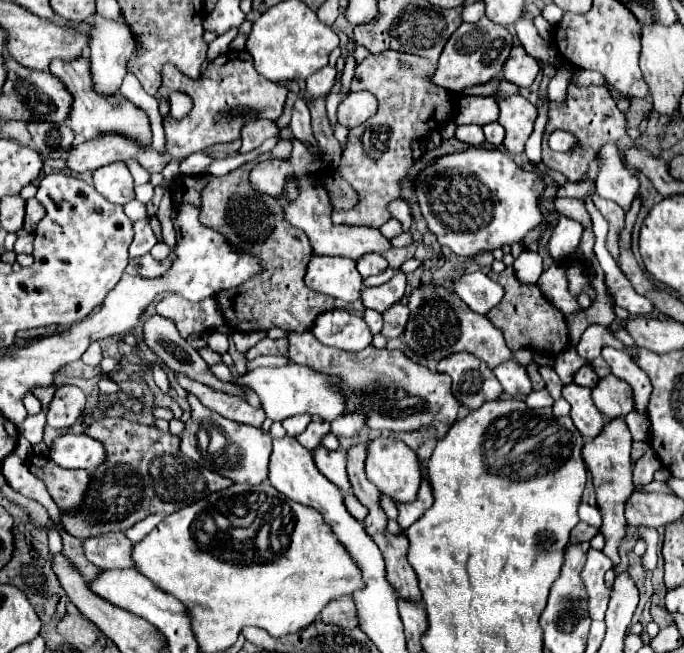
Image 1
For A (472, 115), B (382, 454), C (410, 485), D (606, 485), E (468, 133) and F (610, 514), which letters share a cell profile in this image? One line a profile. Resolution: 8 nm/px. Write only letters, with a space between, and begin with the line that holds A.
A
B C
D F
E

